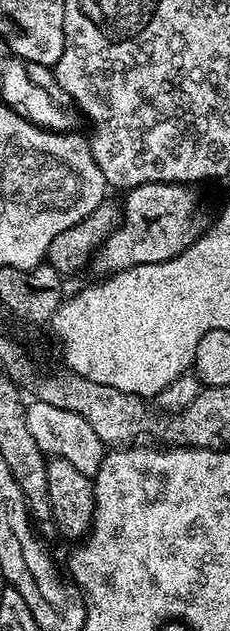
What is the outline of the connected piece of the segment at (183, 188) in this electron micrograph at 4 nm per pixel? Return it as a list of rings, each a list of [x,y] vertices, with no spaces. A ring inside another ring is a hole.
[[[142,184],[130,189],[126,193],[127,201],[124,199],[121,204],[121,223],[96,252],[93,268],[103,272],[99,274],[114,274],[125,268],[136,268],[139,264],[156,264],[180,256],[205,231],[199,196],[191,191],[195,190],[185,184]]]

